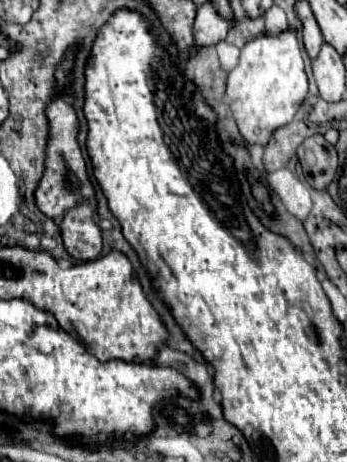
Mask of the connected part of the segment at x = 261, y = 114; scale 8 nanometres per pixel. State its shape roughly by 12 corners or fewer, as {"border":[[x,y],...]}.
{"border":[[293,28],[251,38],[229,72],[241,136],[265,146],[307,96]]}

